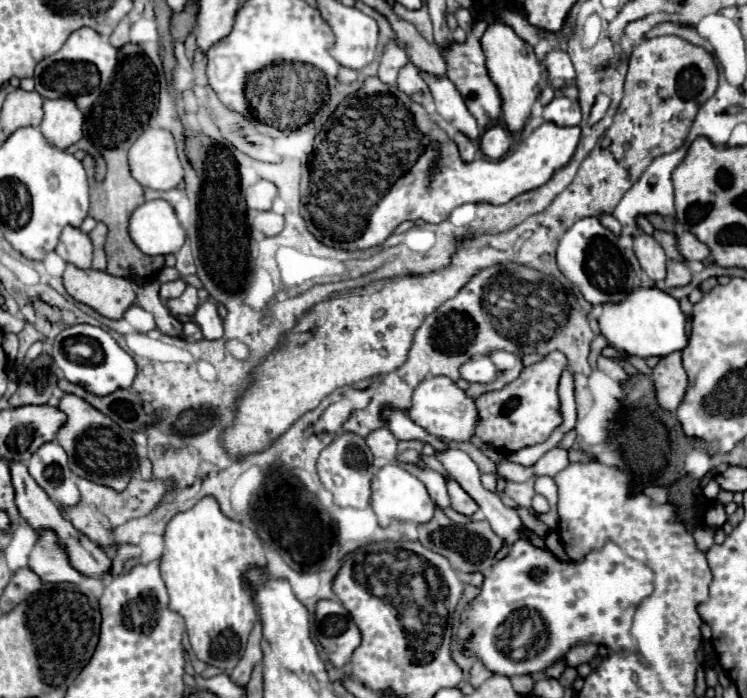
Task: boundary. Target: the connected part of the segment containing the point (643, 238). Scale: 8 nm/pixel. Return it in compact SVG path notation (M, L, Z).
M634 233L632 251L640 261L640 267L652 281L662 281L666 275L666 255L664 249L654 241L652 235Z

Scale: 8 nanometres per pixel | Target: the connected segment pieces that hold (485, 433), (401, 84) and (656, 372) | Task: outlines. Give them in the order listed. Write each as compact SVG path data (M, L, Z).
M552 351L542 361L524 367L522 373L502 389L480 395L476 399L476 435L504 455L546 441L550 433L562 425L558 381L564 367L566 355Z
M408 61L398 75L398 89L404 91L410 99L416 99L416 103L424 103L424 107L428 107L432 103L432 93L428 83L422 79L420 69Z
M676 351L660 359L658 365L652 369L652 381L660 407L674 413L688 387L688 375L682 367L682 353Z

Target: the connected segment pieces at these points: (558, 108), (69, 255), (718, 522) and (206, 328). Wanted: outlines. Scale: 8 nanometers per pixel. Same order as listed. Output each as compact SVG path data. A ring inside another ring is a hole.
M558 95L544 107L542 117L544 121L556 123L560 127L574 127L580 125L580 105L576 101L570 101L568 97Z
M66 227L62 231L56 253L78 269L88 269L92 265L92 243L88 235L76 227Z
M720 506L710 507L705 514L704 523L711 528L721 528L726 522L726 514L721 516L720 511Z
M212 301L202 303L194 313L194 321L198 323L204 339L214 341L214 339L222 337L222 319L216 311L216 303L212 303Z

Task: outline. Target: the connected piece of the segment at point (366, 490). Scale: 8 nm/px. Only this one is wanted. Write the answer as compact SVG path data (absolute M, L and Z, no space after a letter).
M356 433L338 435L330 445L326 445L320 451L316 469L318 469L322 485L332 493L334 503L338 507L366 509L370 505L370 495L372 495L370 481L374 477L374 465L372 465L372 453L368 451L364 437Z

